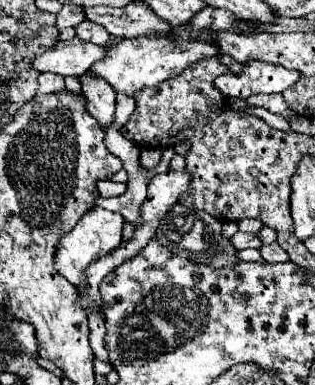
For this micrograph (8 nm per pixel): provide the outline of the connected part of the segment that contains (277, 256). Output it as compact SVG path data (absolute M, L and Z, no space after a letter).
M271 243L271 245L263 245L261 249L261 255L267 263L287 263L291 261L289 259L289 253L279 245L279 243Z

